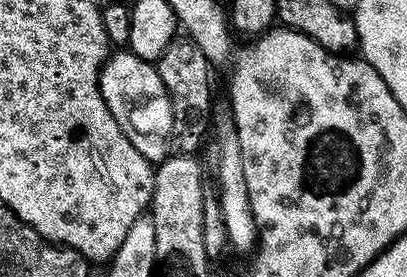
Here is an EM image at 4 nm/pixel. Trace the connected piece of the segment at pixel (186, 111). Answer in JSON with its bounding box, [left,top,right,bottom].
[157,38,213,154]

